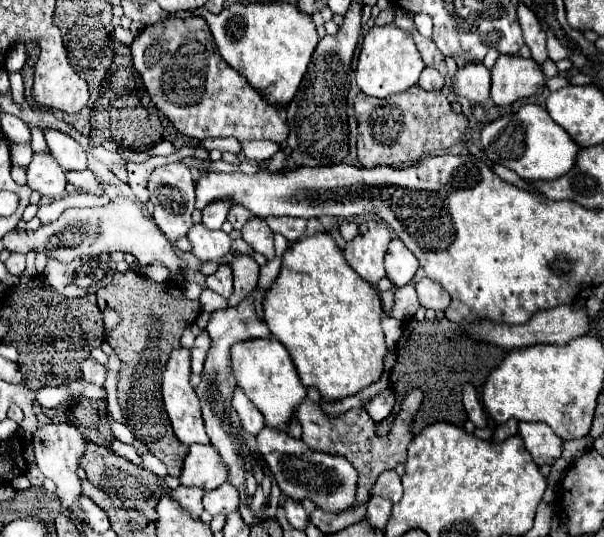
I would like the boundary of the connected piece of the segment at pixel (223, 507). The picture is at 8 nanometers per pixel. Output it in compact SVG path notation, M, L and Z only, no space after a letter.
M228 481L212 491L206 491L206 495L204 495L204 509L212 515L234 513L234 511L238 511L238 503L240 503L238 491Z

